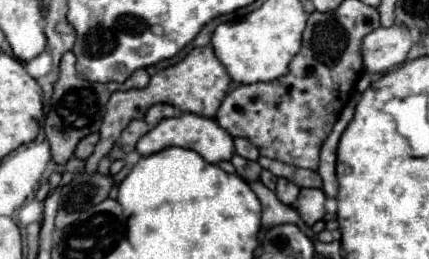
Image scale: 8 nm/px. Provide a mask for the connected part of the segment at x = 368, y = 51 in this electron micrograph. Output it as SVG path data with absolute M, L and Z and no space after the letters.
M403 26L377 28L361 42L363 70L367 74L385 74L405 62L411 48L411 30Z

